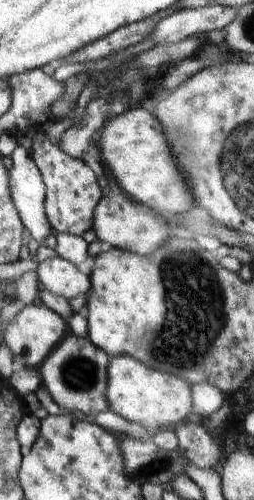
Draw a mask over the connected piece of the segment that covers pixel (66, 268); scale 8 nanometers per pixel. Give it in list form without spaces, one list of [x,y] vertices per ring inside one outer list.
[[[59,256],[43,260],[36,272],[41,288],[68,300],[85,295],[92,286],[90,277],[83,274],[76,264]]]

